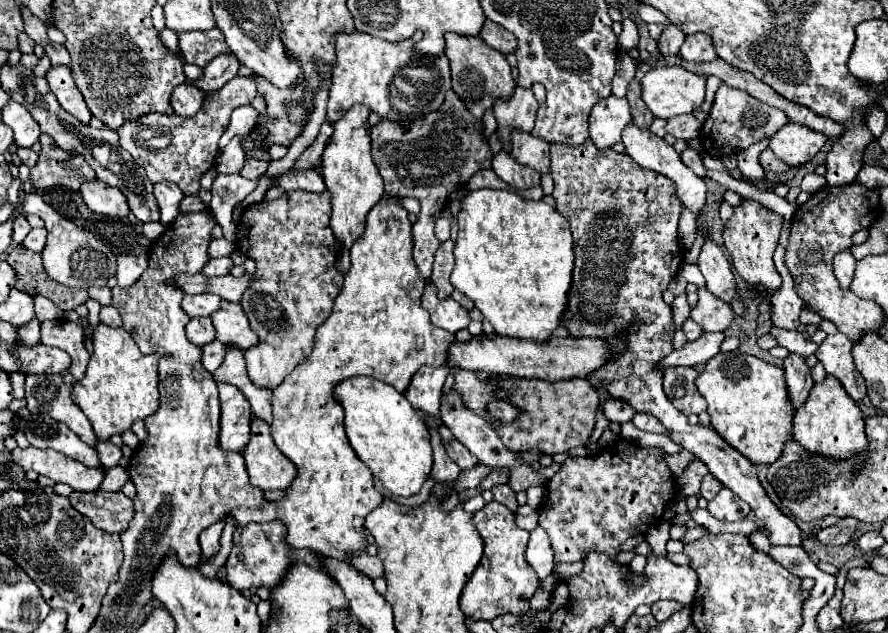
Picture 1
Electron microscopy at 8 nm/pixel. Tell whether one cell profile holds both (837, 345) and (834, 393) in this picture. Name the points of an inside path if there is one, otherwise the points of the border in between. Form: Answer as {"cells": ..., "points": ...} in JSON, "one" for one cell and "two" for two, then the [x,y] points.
{"cells":"two","points":[[827,376],[836,378],[844,387],[846,394],[857,403]]}

